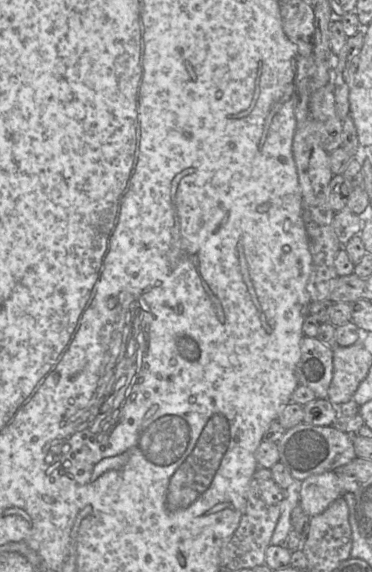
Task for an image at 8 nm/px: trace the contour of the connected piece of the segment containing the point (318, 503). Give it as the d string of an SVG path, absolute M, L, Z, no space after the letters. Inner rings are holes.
M327 471L303 480L299 496L304 513L313 517L324 512L332 502L343 496L343 492L335 471Z

